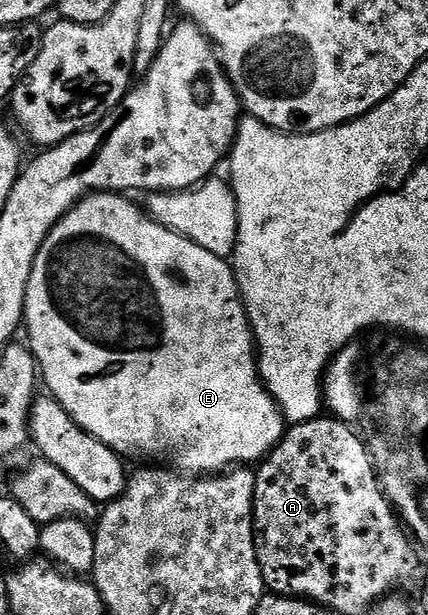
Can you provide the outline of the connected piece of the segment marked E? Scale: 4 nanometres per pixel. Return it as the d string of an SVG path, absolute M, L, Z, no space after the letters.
M90 193L86 195L81 202L75 204L74 207L50 229L49 235L43 241L43 245L35 257L35 265L31 269L31 281L27 281L25 321L23 327L26 332L29 330L27 346L29 350L32 351L34 357L37 358L40 378L43 380L44 386L45 383L49 386L48 394L56 399L58 403L61 403L63 409L67 409L67 413L70 417L72 417L88 435L95 437L99 441L103 441L103 445L107 445L122 457L138 455L139 458L145 459L141 461L156 461L158 464L168 465L170 468L176 469L182 473L188 473L198 477L208 477L210 475L224 473L230 469L236 468L238 465L260 464L265 456L277 446L277 443L280 442L285 435L287 424L284 415L281 413L281 406L269 395L268 388L266 388L261 381L261 371L257 367L257 344L253 341L253 327L249 323L249 315L245 311L245 303L241 300L241 290L237 284L236 277L233 275L232 266L230 266L226 260L215 257L215 253L207 253L207 249L203 249L203 245L195 245L195 241L191 241L187 237L183 237L179 233L175 233L171 229L159 225L150 215L142 210L142 208L140 211L129 199L132 198L126 197L121 193Z

